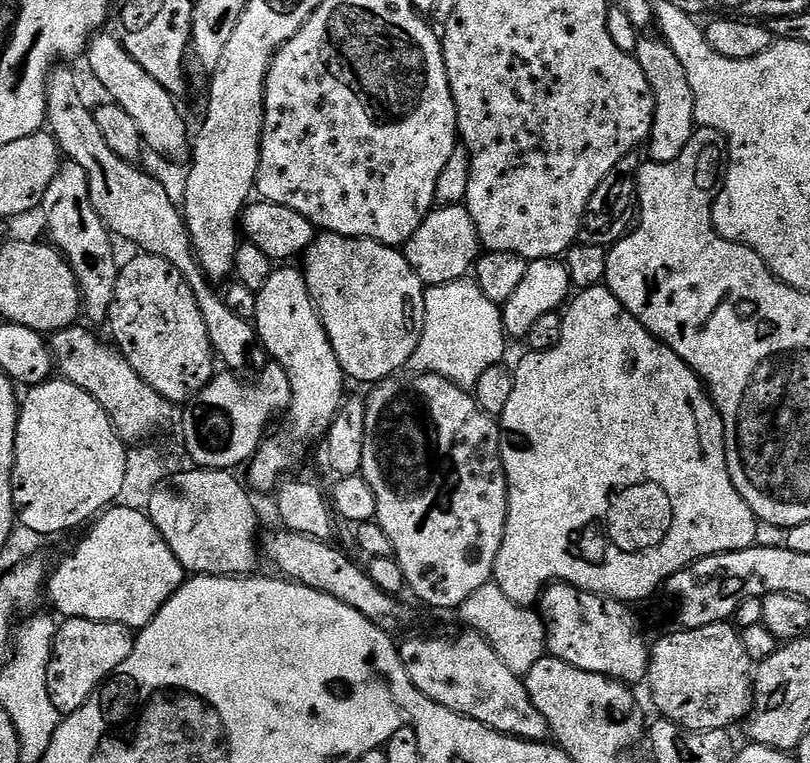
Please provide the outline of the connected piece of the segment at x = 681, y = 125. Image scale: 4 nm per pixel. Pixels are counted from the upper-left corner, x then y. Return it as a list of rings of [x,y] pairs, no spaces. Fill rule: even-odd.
[[[655,35],[637,39],[635,57],[638,66],[642,66],[642,74],[646,74],[646,82],[650,82],[650,90],[654,94],[654,122],[652,132],[646,141],[646,149],[653,161],[665,164],[673,160],[690,142],[698,125],[694,114],[694,90],[690,90],[690,82],[686,78],[686,70],[682,70],[682,62],[670,50],[670,46],[662,38]]]

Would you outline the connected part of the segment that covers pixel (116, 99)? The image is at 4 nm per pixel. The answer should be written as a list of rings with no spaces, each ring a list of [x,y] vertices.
[[[97,34],[92,37],[86,49],[86,61],[88,68],[96,75],[96,80],[109,92],[111,103],[122,106],[130,118],[134,118],[134,123],[138,125],[138,134],[141,141],[152,152],[157,152],[160,156],[165,156],[168,160],[180,160],[189,155],[190,152],[190,128],[184,121],[184,116],[180,113],[177,97],[171,96],[162,85],[154,82],[134,58],[124,45],[116,39],[115,35]]]

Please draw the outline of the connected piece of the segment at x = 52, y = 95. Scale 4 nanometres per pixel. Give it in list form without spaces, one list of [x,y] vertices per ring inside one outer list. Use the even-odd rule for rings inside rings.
[[[56,66],[48,74],[46,86],[48,99],[47,131],[56,139],[61,153],[71,163],[82,166],[86,170],[86,182],[90,182],[90,202],[94,210],[102,218],[104,227],[113,237],[121,236],[132,244],[137,244],[141,253],[149,256],[161,256],[190,286],[194,298],[198,302],[198,310],[206,322],[208,337],[215,355],[224,359],[225,369],[233,373],[243,373],[243,368],[253,364],[256,370],[263,369],[266,364],[266,353],[263,347],[257,346],[258,337],[253,321],[243,320],[234,314],[224,301],[223,295],[215,292],[213,283],[204,275],[196,254],[192,250],[192,239],[188,233],[188,225],[184,222],[181,209],[172,201],[172,196],[152,176],[147,176],[135,163],[118,158],[110,146],[106,146],[106,138],[102,138],[102,130],[96,125],[95,111],[84,101],[80,93],[80,84],[68,66]]]

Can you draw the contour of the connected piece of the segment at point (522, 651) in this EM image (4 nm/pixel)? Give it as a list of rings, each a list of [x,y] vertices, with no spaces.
[[[494,582],[474,590],[474,594],[470,594],[470,598],[460,604],[458,615],[464,623],[461,625],[486,637],[494,654],[498,654],[498,658],[506,662],[515,676],[527,676],[534,662],[538,662],[546,654],[546,633],[539,611],[510,602],[510,598],[506,598],[506,594],[502,594],[502,590]]]

